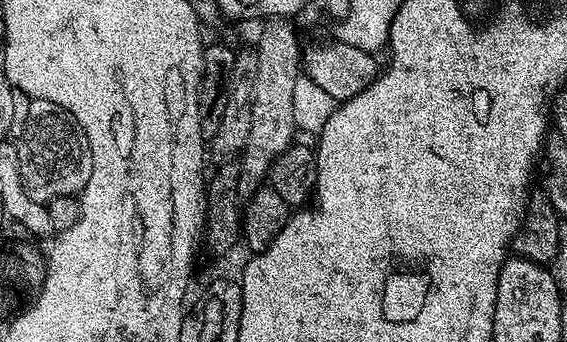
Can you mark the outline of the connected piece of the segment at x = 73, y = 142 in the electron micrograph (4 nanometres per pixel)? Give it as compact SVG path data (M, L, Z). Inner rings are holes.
M33 99L29 114L25 117L25 130L17 145L19 155L19 175L23 187L31 199L48 203L56 197L72 197L80 194L87 179L91 179L93 160L89 144L81 126L63 107L50 101Z

